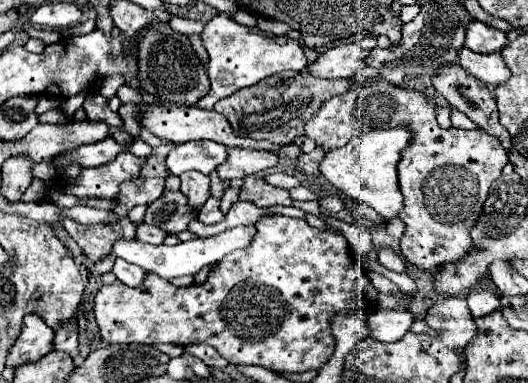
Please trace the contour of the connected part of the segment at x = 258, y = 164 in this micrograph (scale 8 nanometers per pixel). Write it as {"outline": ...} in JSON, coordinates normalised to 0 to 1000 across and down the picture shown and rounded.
{"outline":[[[438,384],[430,420],[422,431],[415,431],[411,452],[419,467],[434,467],[434,473],[460,467],[468,457],[487,457],[491,446],[525,436],[525,420],[528,420],[525,399]]]}

